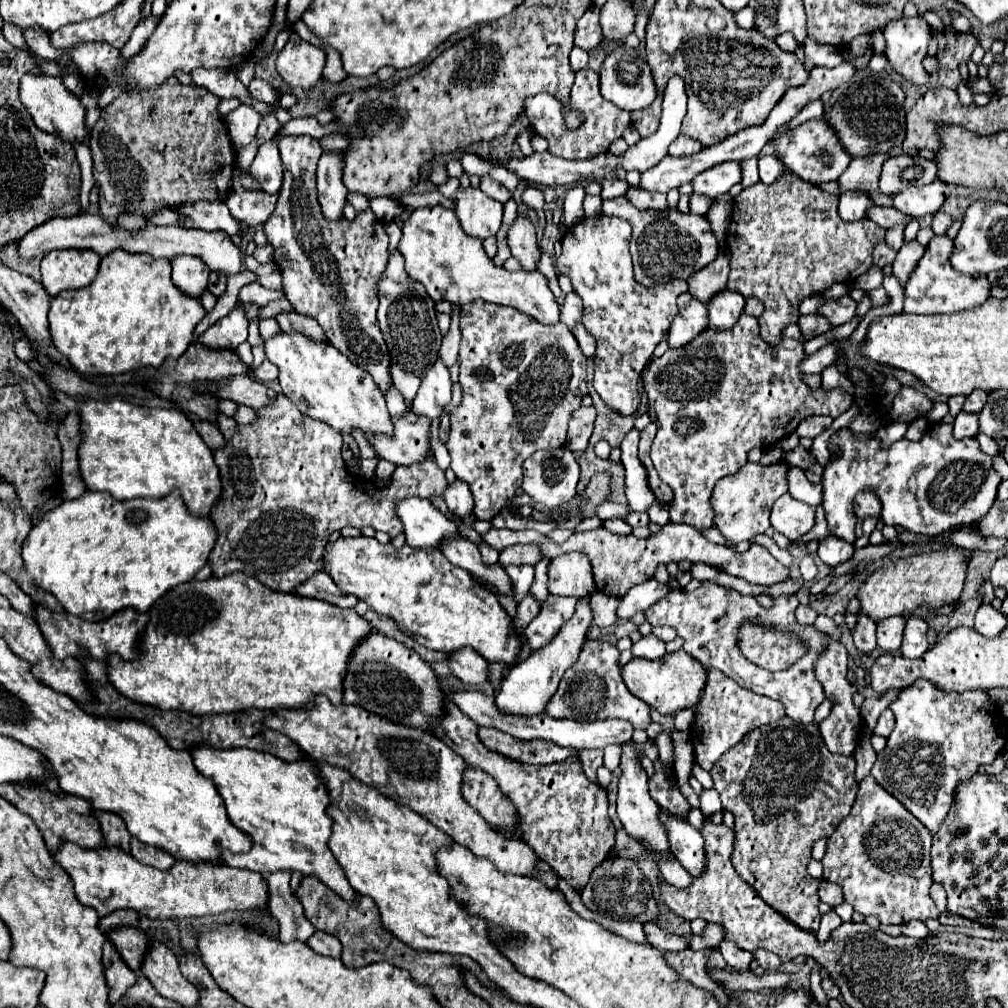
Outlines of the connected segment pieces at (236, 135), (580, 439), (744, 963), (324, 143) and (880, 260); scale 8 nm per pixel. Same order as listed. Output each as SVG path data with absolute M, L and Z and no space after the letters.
M240 105L238 109L226 115L226 129L236 149L242 149L254 141L258 125L260 125L260 115L248 105Z
M594 405L580 407L574 413L574 417L570 421L570 429L568 429L568 443L566 443L572 451L584 451L588 447L588 439L592 435L594 419L596 419Z
M720 943L718 951L722 953L722 957L726 959L726 963L734 969L734 971L750 971L750 961L752 961L752 953L742 951L740 947L734 947L734 943Z
M330 134L324 136L319 140L323 151L345 151L350 146L350 142L347 137L343 137L339 134Z
M880 243L880 245L874 249L874 265L878 265L878 267L892 265L894 257L896 257L896 251L892 251L886 243Z

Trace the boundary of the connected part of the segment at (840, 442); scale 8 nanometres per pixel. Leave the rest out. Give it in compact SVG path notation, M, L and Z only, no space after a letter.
M946 423L930 425L926 435L920 441L900 439L892 443L888 449L876 445L876 435L872 433L868 441L858 441L856 433L850 429L838 429L830 437L832 445L838 445L838 453L832 453L830 463L824 467L822 475L822 507L826 511L826 521L830 533L838 535L840 539L853 543L856 540L854 533L857 517L854 513L854 497L860 491L872 491L884 501L884 523L886 525L902 525L912 533L922 535L940 535L958 525L970 525L986 511L996 499L996 489L1000 485L1000 477L992 471L992 457L980 451L976 439L954 439L952 427Z

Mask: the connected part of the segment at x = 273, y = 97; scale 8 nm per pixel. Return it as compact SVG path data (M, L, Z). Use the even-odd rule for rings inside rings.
M254 79L254 81L248 85L248 91L250 91L252 97L258 99L258 101L264 101L264 103L270 103L270 105L274 105L274 103L278 101L278 91L276 91L268 81Z

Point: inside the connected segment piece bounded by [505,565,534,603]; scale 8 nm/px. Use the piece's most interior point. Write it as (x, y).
(522, 577)

